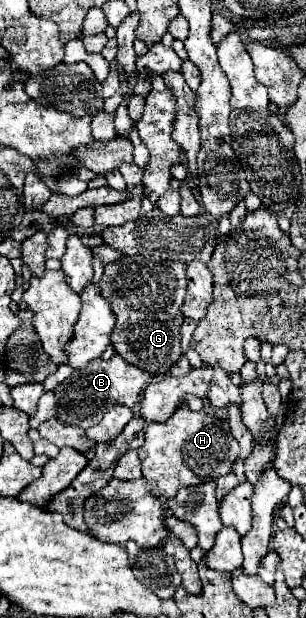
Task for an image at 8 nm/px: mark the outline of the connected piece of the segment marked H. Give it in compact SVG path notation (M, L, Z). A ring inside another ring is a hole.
M179 406L167 422L147 424L139 458L143 462L143 478L149 482L151 492L157 498L173 498L179 488L215 482L219 476L229 474L239 458L239 444L231 436L227 422Z

